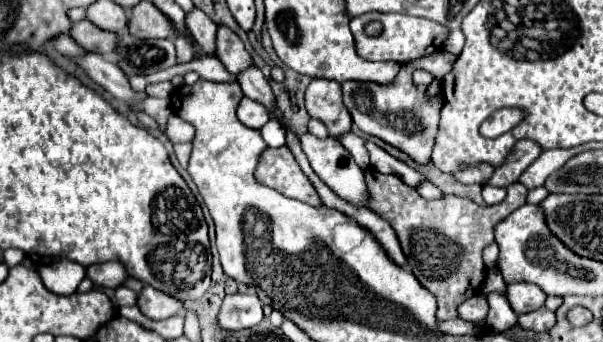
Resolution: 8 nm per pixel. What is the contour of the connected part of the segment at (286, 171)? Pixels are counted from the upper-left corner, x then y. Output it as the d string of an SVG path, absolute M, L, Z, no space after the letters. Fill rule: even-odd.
M286 146L276 150L274 148L262 150L254 176L260 184L274 188L288 198L296 198L312 206L322 206L316 188L312 186L312 182L302 172L302 168L298 166L298 162L294 160L292 152Z

